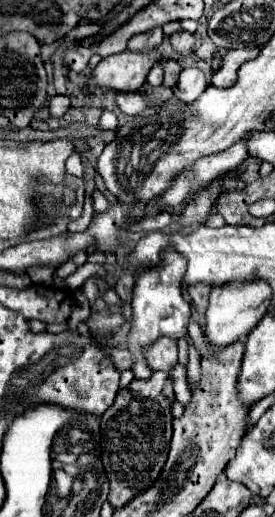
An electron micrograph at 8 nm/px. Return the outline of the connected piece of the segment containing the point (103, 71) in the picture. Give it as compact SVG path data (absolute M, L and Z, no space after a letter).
M158 49L142 53L124 51L120 55L106 57L90 73L86 85L106 87L114 91L138 91L144 85L148 71L158 63L158 59Z

